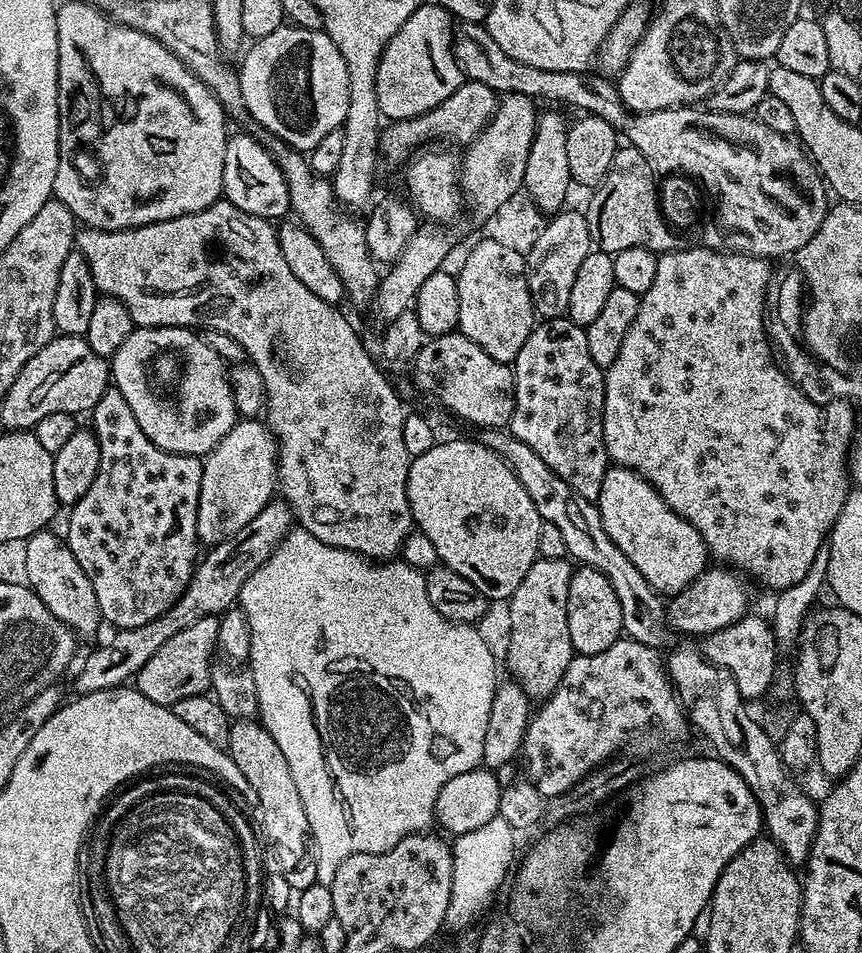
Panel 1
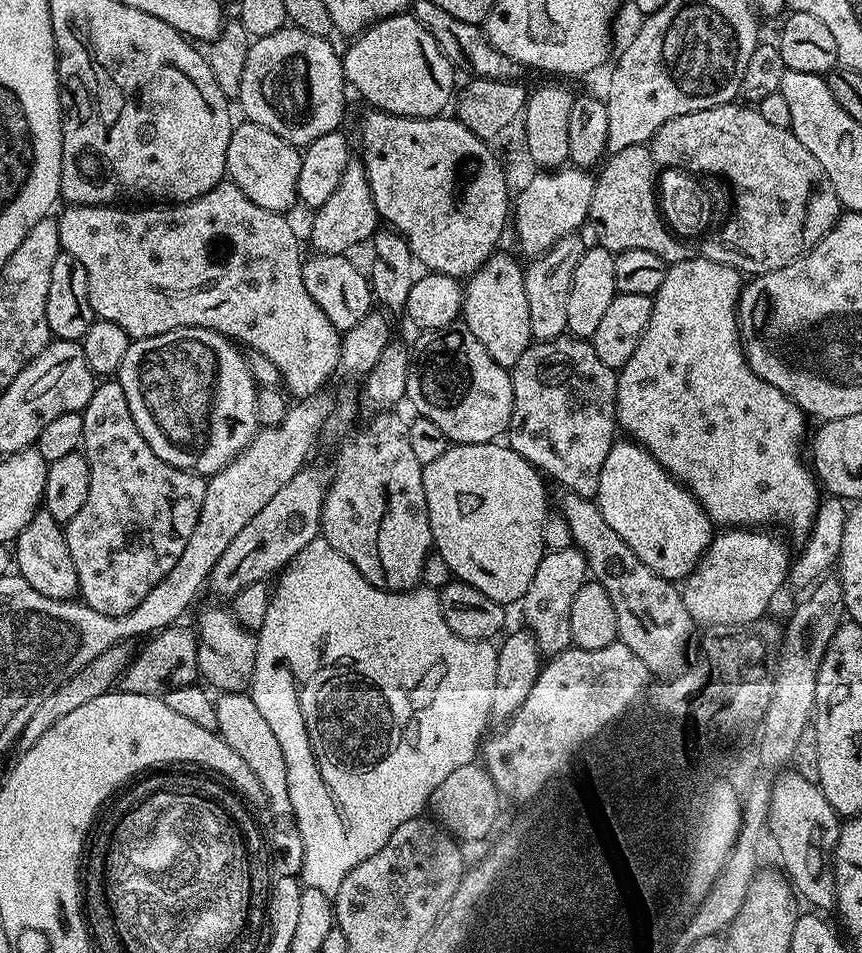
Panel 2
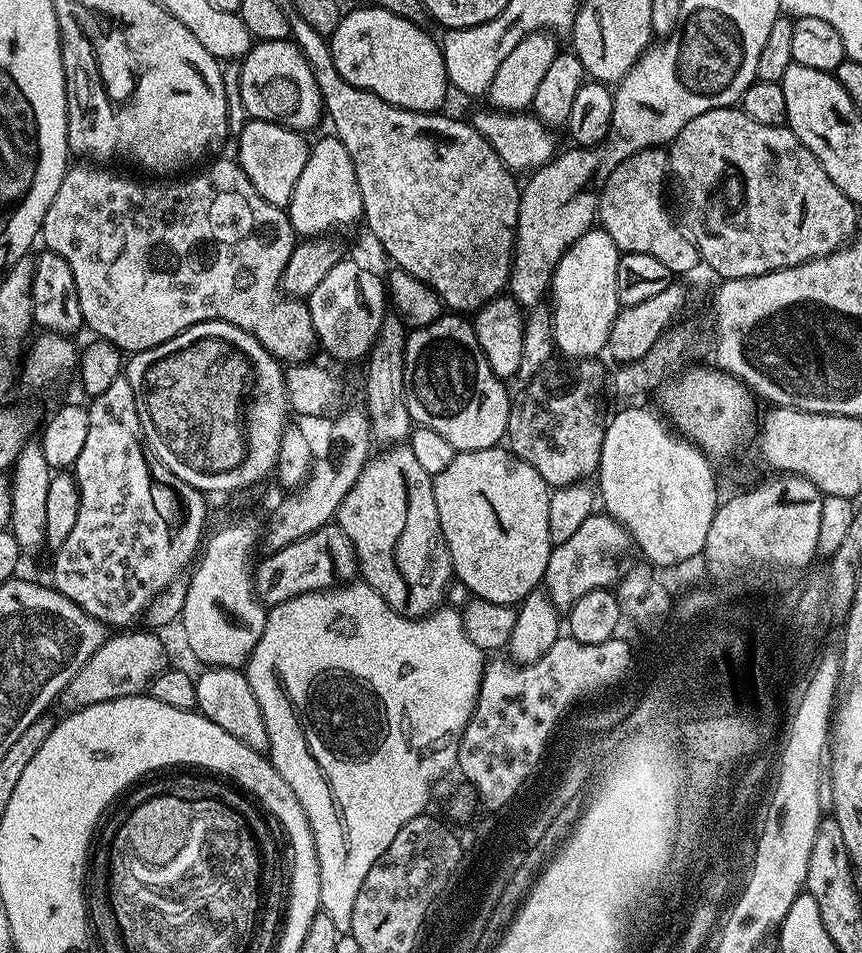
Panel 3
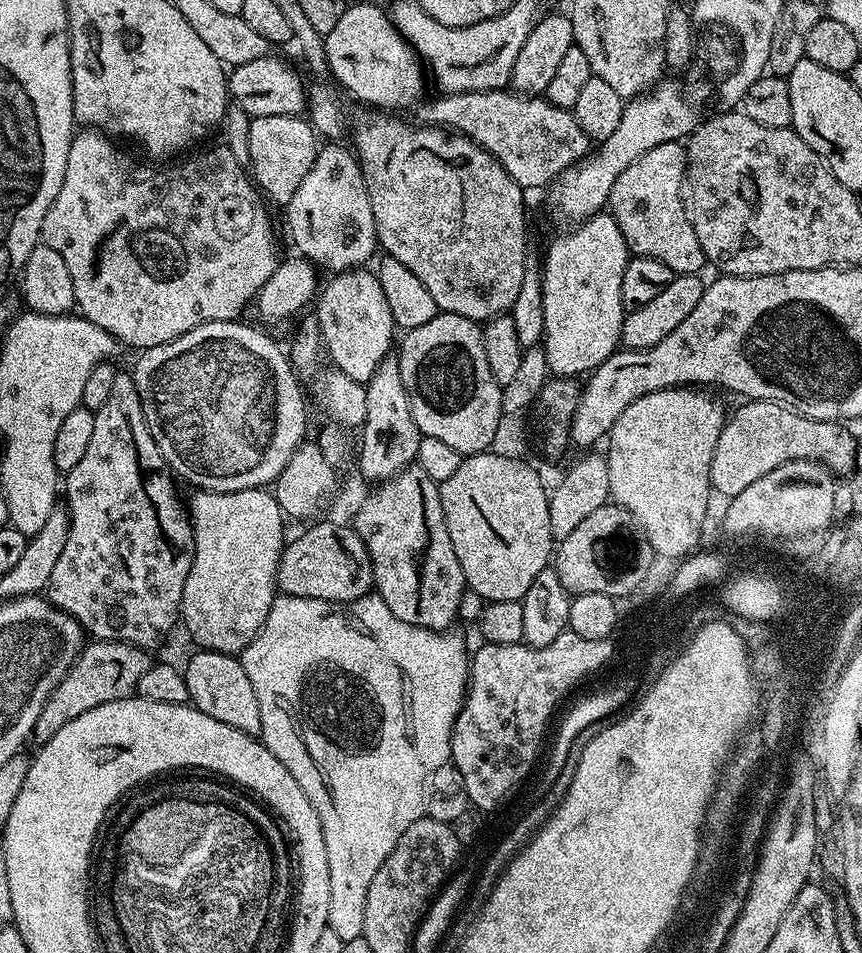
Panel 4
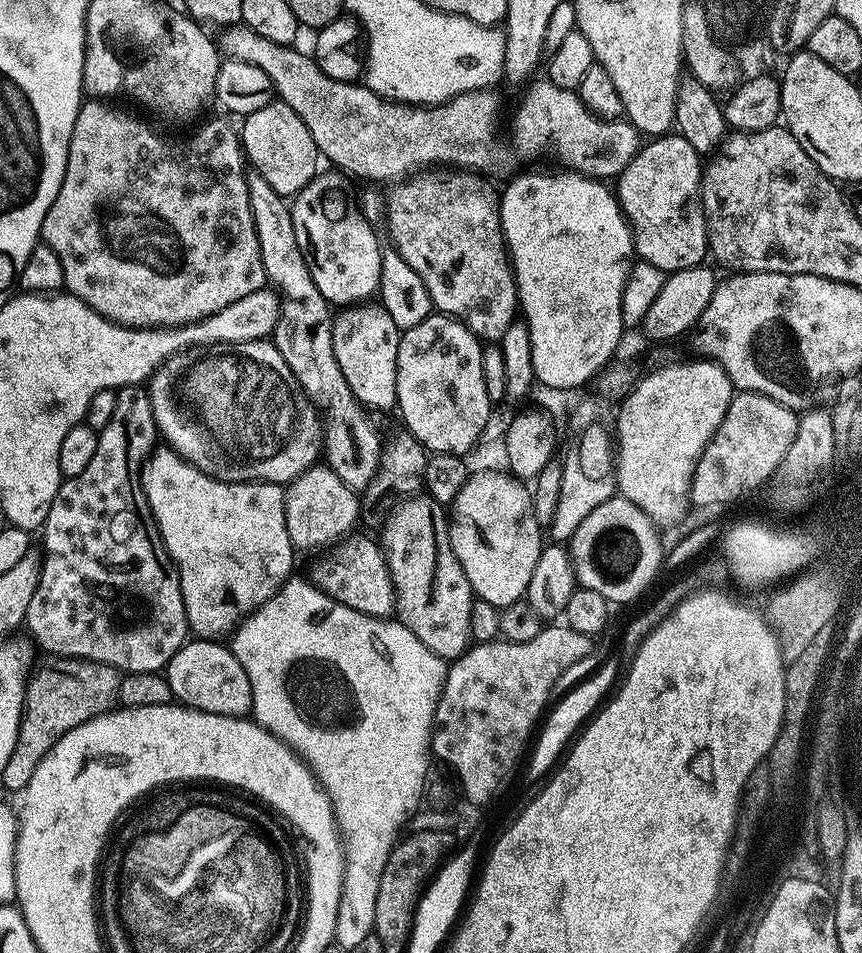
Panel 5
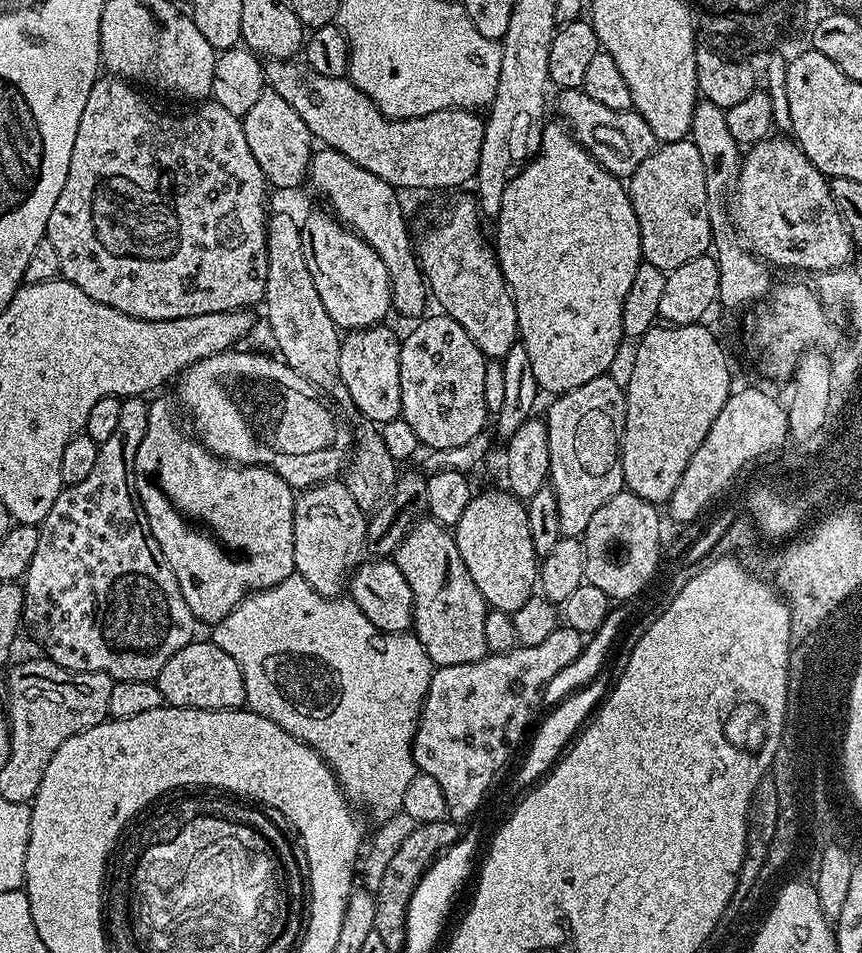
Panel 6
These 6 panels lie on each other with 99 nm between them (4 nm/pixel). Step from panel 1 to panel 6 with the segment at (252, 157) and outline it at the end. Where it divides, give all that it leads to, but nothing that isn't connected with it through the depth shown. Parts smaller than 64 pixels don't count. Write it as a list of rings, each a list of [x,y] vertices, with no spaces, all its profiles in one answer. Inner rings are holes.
[[[266,90],[242,119],[250,154],[254,154],[254,162],[258,162],[265,181],[271,187],[273,184],[276,188],[296,188],[303,180],[305,183],[309,179],[314,137],[306,122],[298,118],[298,110],[294,110],[286,98]]]

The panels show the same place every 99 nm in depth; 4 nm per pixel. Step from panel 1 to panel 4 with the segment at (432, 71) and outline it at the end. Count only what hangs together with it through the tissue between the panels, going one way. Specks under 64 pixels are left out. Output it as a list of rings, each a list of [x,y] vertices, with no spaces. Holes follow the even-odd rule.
[[[352,4],[345,7],[342,18],[338,18],[334,30],[324,37],[324,59],[327,71],[348,92],[353,92],[364,104],[378,104],[379,109],[404,108],[407,104],[415,105],[424,92],[424,76],[420,73],[421,61],[413,47],[396,31],[389,15],[375,8],[372,4]]]

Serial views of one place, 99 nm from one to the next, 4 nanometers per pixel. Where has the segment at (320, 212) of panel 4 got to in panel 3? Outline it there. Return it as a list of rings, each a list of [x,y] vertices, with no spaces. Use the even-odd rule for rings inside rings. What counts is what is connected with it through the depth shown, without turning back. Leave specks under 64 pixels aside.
[[[328,134],[321,138],[317,144],[313,143],[308,150],[306,167],[302,169],[302,175],[298,177],[298,186],[294,186],[294,194],[290,198],[286,209],[288,220],[292,223],[292,229],[296,231],[297,237],[314,238],[325,233],[334,224],[358,220],[363,215],[362,194],[358,190],[358,178],[354,174],[354,162],[350,162],[350,153],[346,146],[335,134]]]

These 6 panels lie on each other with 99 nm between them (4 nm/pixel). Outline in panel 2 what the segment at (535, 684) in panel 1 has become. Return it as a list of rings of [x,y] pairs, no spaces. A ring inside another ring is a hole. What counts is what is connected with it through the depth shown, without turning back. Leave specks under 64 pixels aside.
[[[573,546],[557,552],[545,551],[542,562],[534,574],[534,582],[530,582],[530,590],[526,590],[522,607],[527,631],[531,632],[545,657],[551,658],[573,647],[570,630],[570,606],[574,602],[574,594],[589,579],[588,564],[580,549]]]

